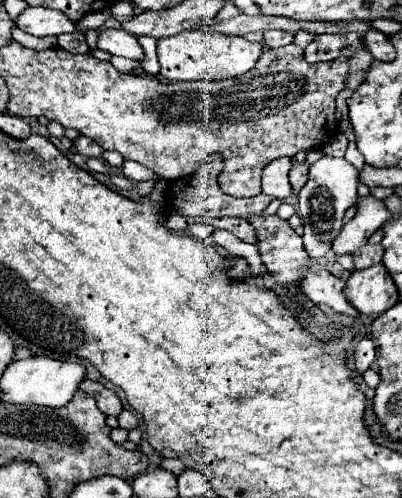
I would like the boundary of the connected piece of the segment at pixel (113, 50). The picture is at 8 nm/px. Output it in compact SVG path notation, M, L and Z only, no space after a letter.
M123 29L101 31L97 47L109 55L119 55L119 57L127 57L127 59L139 61L143 57L143 49L141 49L137 37L125 33Z

